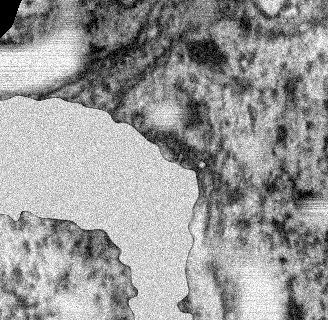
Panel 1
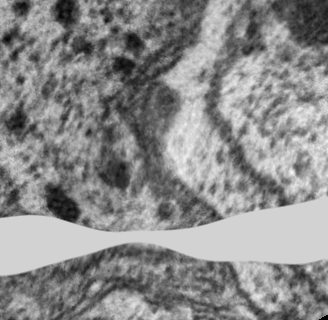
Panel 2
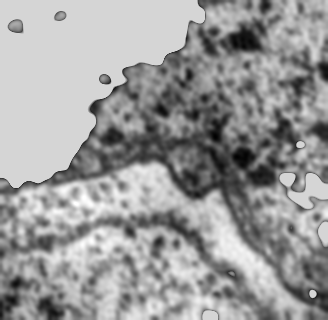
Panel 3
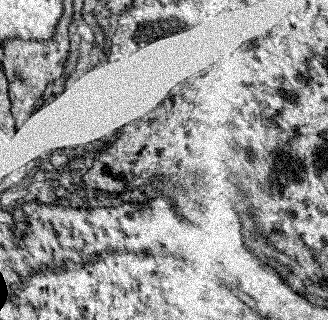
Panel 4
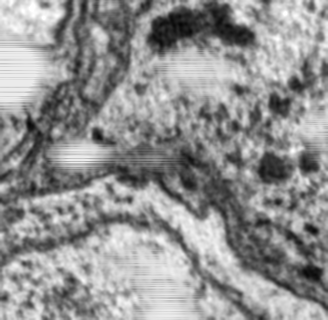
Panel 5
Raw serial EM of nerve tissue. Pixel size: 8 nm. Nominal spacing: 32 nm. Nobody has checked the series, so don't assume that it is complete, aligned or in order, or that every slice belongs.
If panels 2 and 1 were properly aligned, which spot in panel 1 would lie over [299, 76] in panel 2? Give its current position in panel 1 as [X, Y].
[89, 291]

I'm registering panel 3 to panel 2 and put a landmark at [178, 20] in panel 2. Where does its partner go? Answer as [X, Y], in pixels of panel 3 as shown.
[270, 231]

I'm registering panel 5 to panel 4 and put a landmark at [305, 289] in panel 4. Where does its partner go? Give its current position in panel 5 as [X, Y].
[292, 280]

